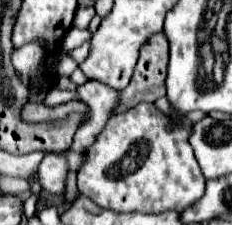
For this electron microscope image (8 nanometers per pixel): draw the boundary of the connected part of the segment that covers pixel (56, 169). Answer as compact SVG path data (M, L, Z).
M47 153L39 165L41 187L51 195L59 195L59 191L63 191L63 185L65 185L67 169L69 167L63 157L57 157L55 153Z

